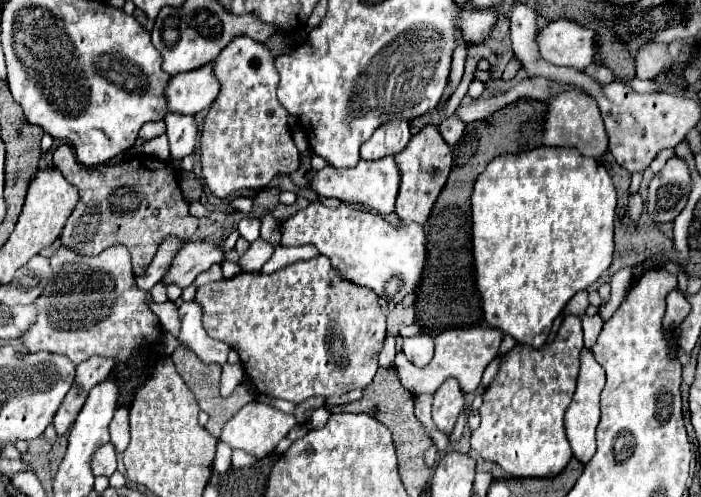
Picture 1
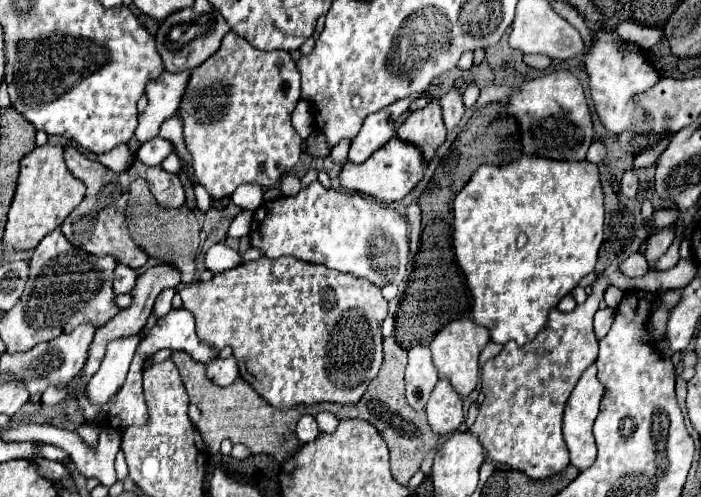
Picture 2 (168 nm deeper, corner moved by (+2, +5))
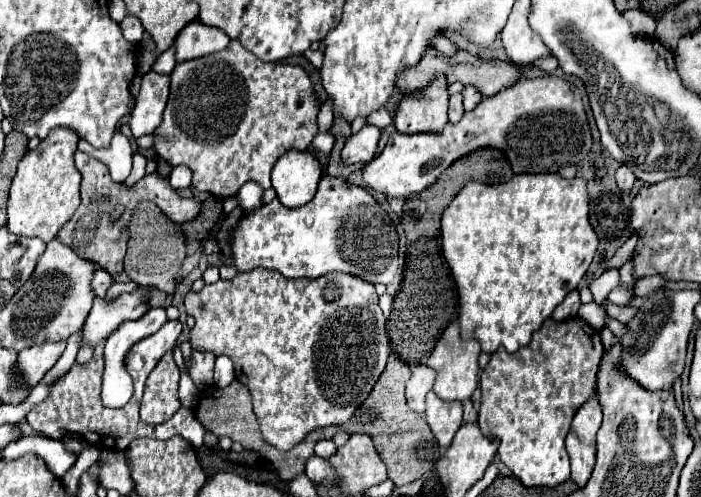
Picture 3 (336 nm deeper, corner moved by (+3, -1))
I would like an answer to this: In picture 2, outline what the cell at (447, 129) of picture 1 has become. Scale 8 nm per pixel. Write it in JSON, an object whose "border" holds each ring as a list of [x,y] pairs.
{"border":[[[450,89],[446,95],[440,97],[440,105],[442,105],[446,127],[454,129],[466,111],[466,107],[462,103],[462,93],[458,89]]]}

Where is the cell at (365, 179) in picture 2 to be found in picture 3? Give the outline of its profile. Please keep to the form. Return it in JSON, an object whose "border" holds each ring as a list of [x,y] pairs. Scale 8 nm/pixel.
{"border":[[[549,75],[549,77],[537,77],[537,79],[519,79],[515,85],[499,91],[499,93],[493,95],[493,97],[483,99],[473,111],[467,111],[459,123],[455,123],[455,125],[447,123],[445,129],[443,129],[439,135],[435,135],[435,133],[403,135],[403,133],[397,133],[397,131],[395,131],[395,133],[389,137],[389,141],[387,141],[385,149],[381,151],[381,155],[377,155],[373,161],[369,161],[369,163],[361,169],[361,177],[363,177],[365,185],[367,185],[369,189],[377,191],[377,193],[383,193],[383,195],[387,195],[387,197],[405,197],[405,199],[407,199],[407,197],[411,197],[411,195],[415,195],[415,193],[421,193],[421,191],[427,189],[429,185],[433,185],[433,183],[437,181],[437,177],[439,177],[453,161],[457,161],[459,157],[463,157],[463,155],[467,155],[467,153],[471,153],[471,151],[475,151],[475,149],[479,149],[479,147],[497,147],[497,149],[505,151],[505,155],[507,155],[507,159],[509,159],[509,163],[511,163],[511,167],[513,167],[515,173],[557,173],[557,171],[561,171],[561,169],[567,167],[567,165],[577,165],[577,163],[589,153],[591,143],[593,143],[593,137],[591,137],[591,129],[589,129],[587,115],[585,115],[585,109],[583,109],[581,93],[579,93],[579,89],[577,89],[573,83],[569,83],[569,81],[561,79],[561,77],[553,77],[553,75]]]}

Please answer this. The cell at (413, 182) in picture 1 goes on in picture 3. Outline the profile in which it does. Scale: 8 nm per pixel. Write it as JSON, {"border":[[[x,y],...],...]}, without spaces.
{"border":[[[443,75],[425,95],[407,95],[395,113],[399,133],[439,133],[447,125],[447,83]]]}

